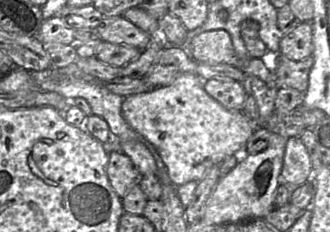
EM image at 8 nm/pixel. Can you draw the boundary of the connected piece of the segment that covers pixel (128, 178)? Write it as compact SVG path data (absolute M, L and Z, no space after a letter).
M108 151L107 176L111 187L122 200L129 191L139 185L142 175L135 169L131 159L121 151Z

